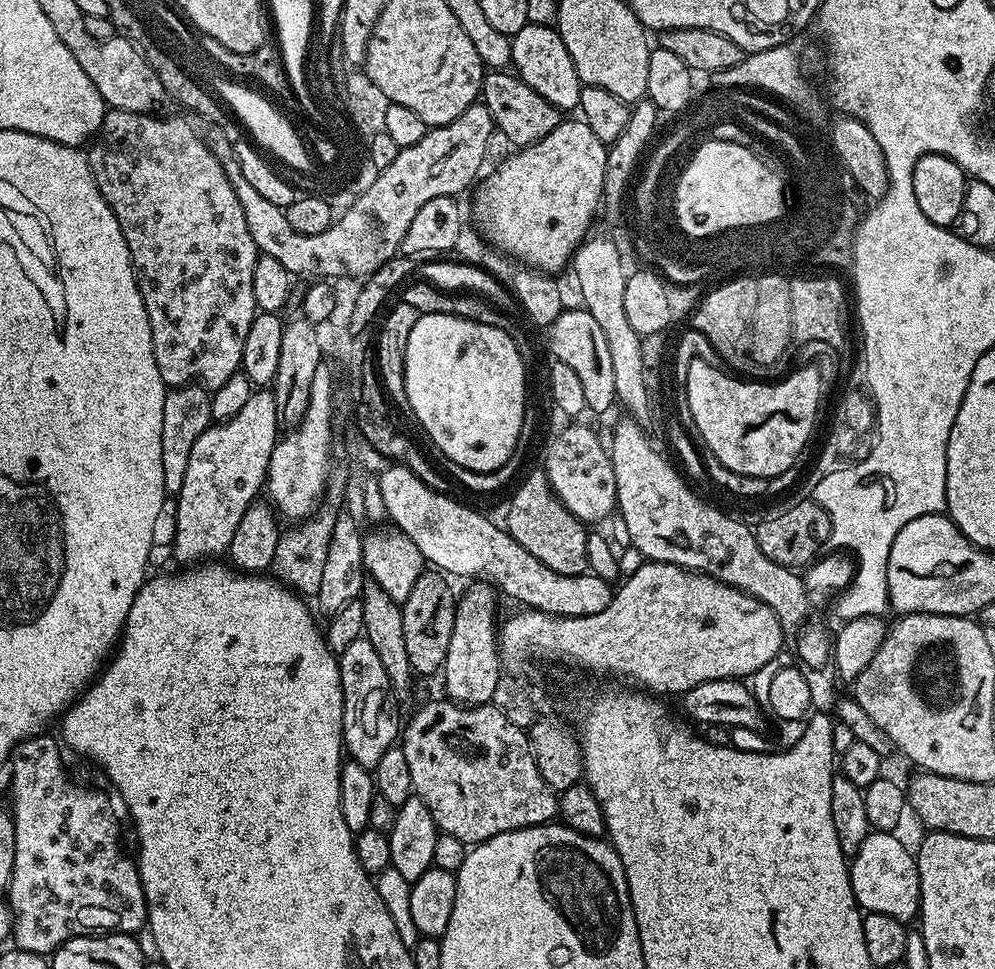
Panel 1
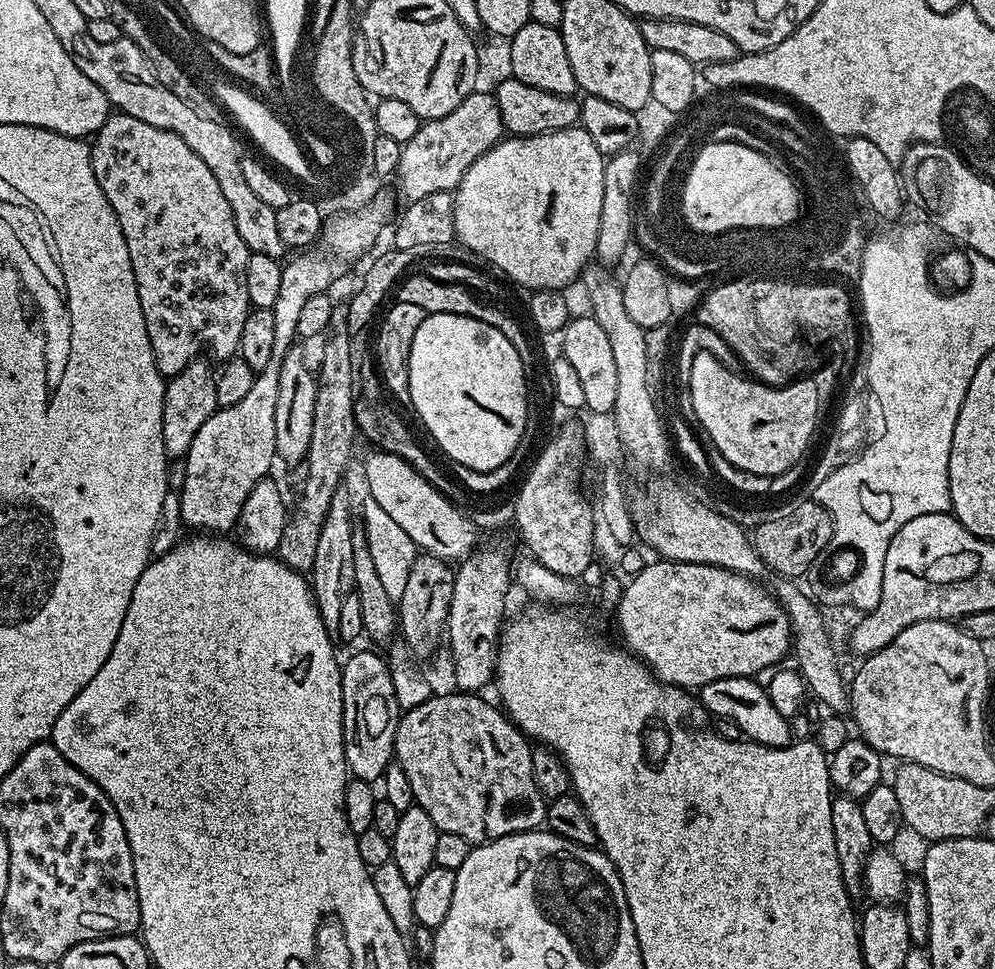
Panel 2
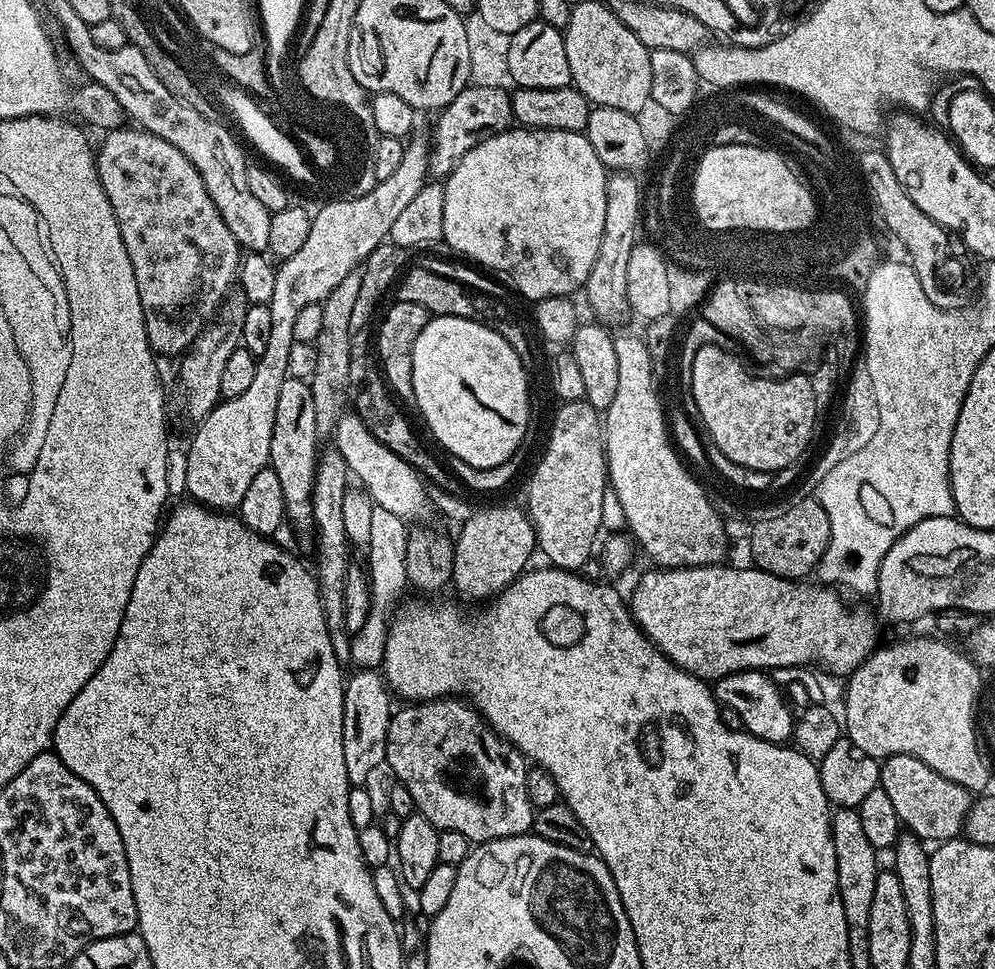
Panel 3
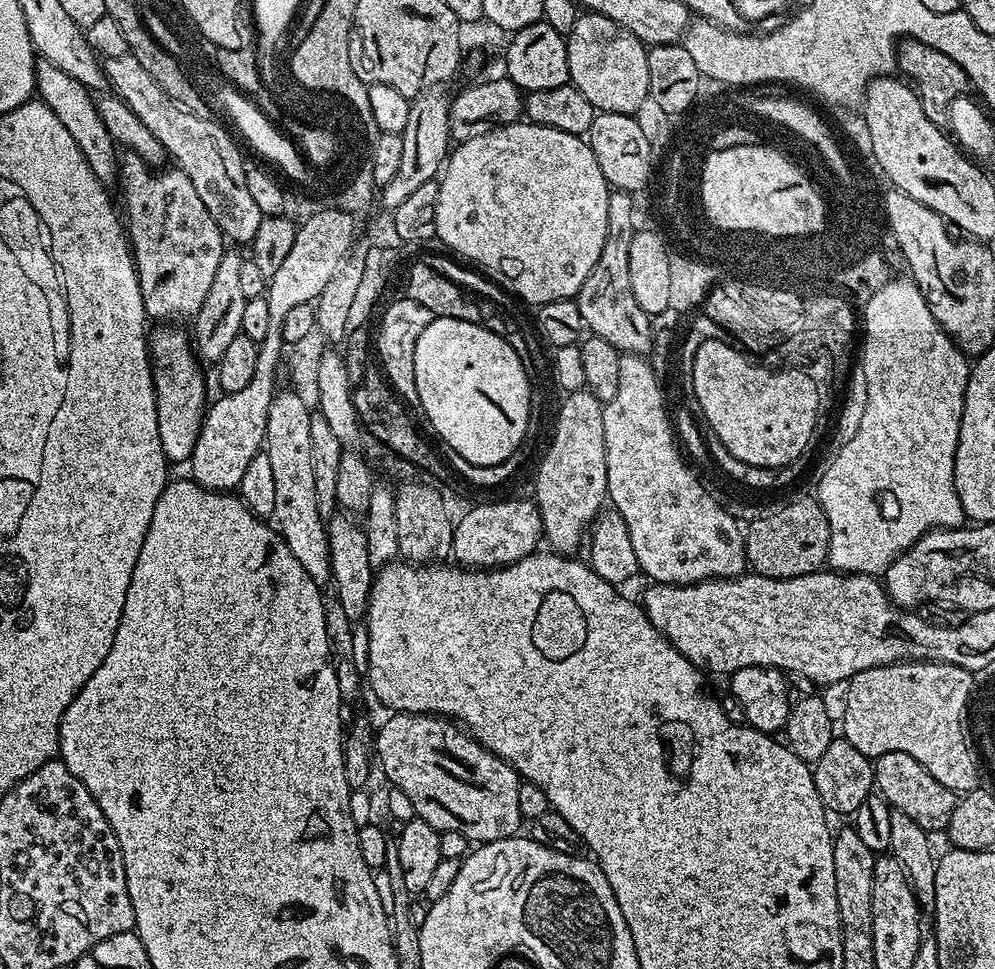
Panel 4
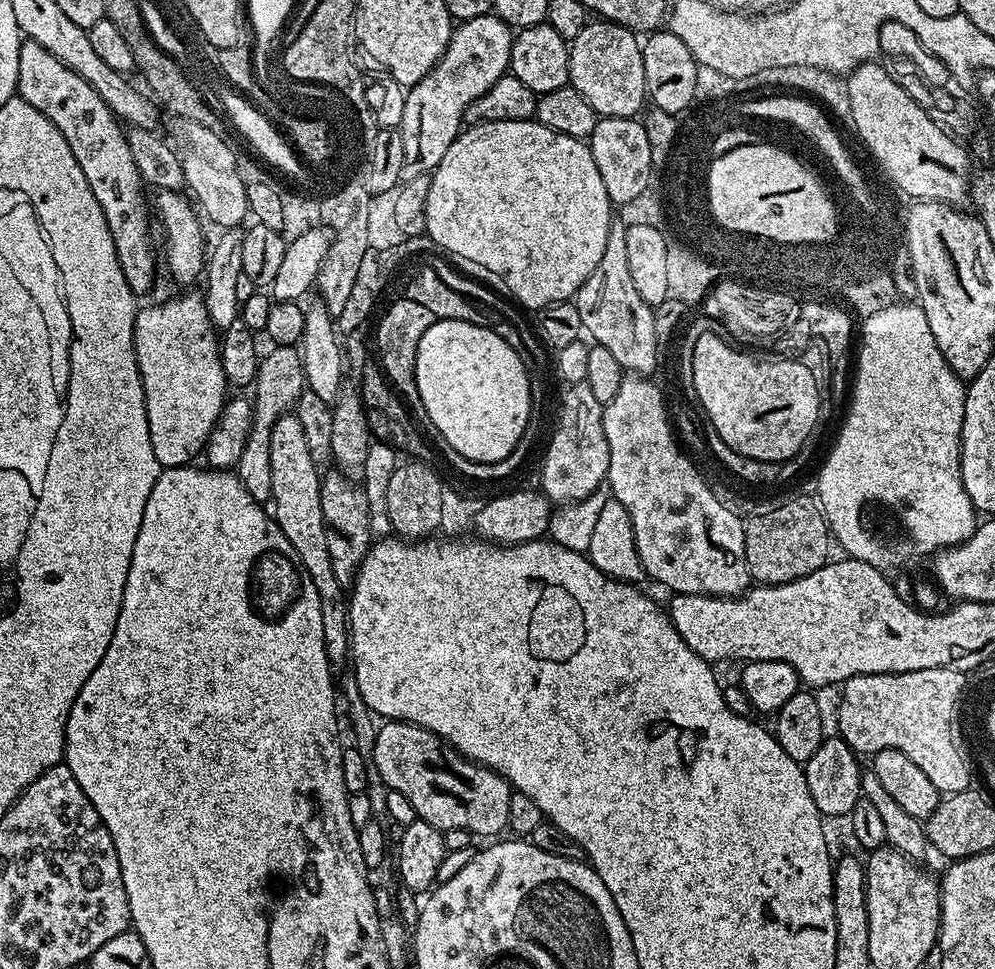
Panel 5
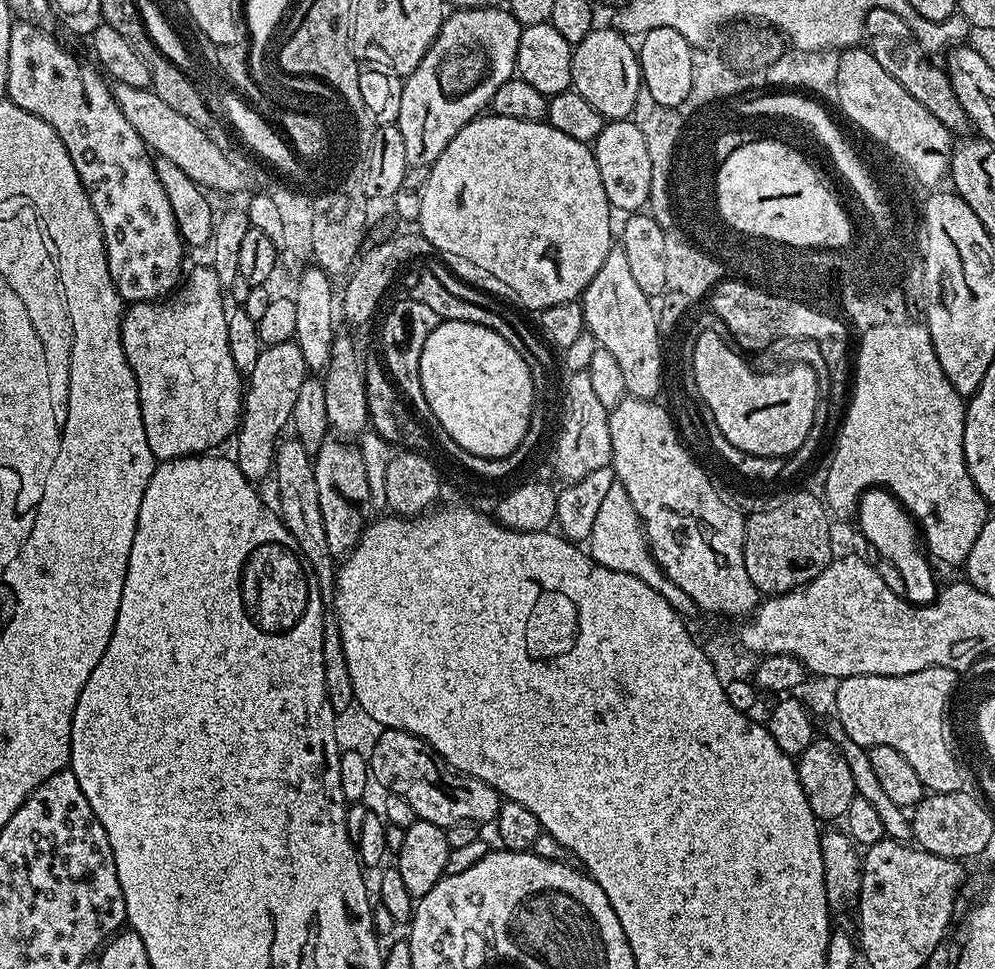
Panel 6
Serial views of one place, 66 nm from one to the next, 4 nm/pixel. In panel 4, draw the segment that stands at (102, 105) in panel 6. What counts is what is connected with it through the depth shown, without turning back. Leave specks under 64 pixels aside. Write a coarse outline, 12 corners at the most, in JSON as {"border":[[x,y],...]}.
{"border":[[36,65],[36,92],[70,130],[97,178],[118,176],[118,148],[93,93]]}

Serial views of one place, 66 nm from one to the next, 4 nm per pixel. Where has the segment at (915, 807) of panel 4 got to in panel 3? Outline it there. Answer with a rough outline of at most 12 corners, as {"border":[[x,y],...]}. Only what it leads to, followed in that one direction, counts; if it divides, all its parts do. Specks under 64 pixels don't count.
{"border":[[906,754],[879,787],[921,842],[963,833],[973,793]]}

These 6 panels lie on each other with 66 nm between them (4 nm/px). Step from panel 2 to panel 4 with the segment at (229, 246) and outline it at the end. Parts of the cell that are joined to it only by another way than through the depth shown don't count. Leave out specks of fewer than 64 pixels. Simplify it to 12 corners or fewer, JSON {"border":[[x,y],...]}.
{"border":[[128,150],[145,317],[191,321],[226,251],[194,182]]}

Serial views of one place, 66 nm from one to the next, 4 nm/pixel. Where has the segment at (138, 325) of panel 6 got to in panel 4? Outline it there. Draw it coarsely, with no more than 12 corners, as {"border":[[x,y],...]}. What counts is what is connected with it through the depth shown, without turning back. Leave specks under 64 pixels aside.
{"border":[[180,326],[151,333],[158,438],[187,461],[204,421],[204,372]]}

